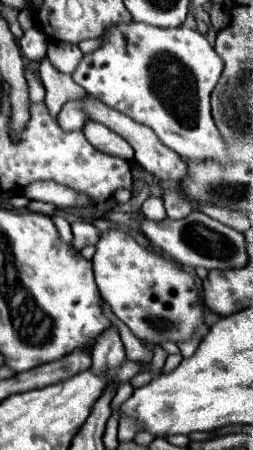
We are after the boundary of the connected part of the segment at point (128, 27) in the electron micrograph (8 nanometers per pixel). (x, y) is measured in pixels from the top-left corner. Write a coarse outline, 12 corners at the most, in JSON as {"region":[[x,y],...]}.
{"region":[[118,24],[74,82],[182,160],[228,164],[222,60],[186,26]]}

